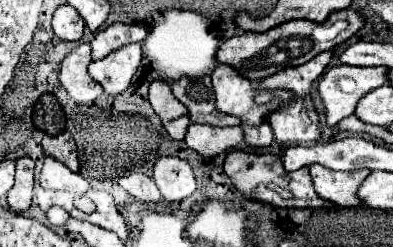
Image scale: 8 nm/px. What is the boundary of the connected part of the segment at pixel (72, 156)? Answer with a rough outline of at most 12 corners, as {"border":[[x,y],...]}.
{"border":[[64,131],[44,135],[42,149],[68,169],[80,171],[76,141]]}

